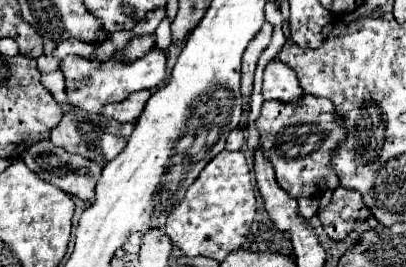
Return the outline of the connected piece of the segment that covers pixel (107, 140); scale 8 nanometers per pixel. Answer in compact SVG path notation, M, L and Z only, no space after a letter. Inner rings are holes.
M102 135L100 147L102 147L102 155L104 155L104 163L114 159L114 155L118 155L126 145L126 139L122 139L120 135Z

